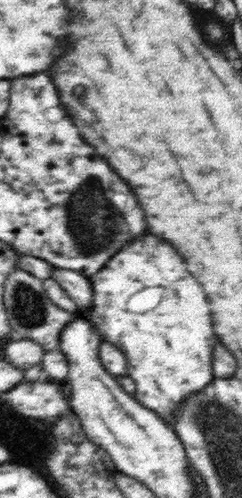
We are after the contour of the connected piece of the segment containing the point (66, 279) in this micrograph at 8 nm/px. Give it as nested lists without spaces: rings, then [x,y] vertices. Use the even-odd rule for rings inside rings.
[[[55,267],[51,278],[76,302],[77,308],[91,308],[93,289],[90,279],[81,273]]]

